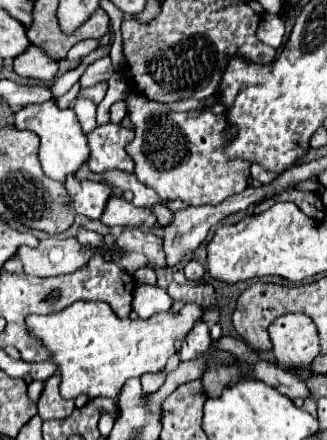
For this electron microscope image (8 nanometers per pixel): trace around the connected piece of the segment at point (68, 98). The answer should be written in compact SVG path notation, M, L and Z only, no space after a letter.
M75 83L73 87L65 95L56 98L57 106L60 109L69 108L76 99L79 90L80 90L80 84Z

